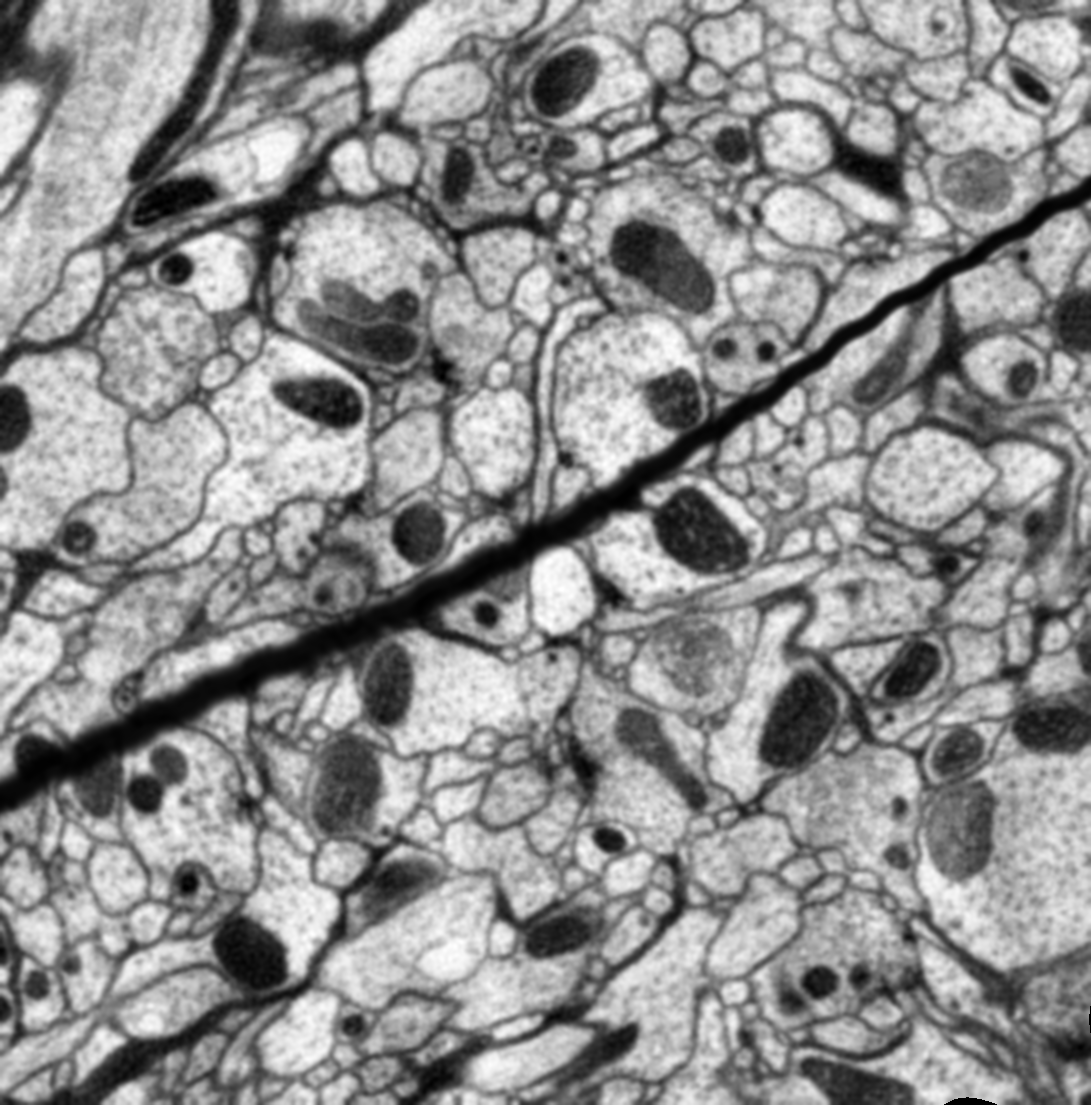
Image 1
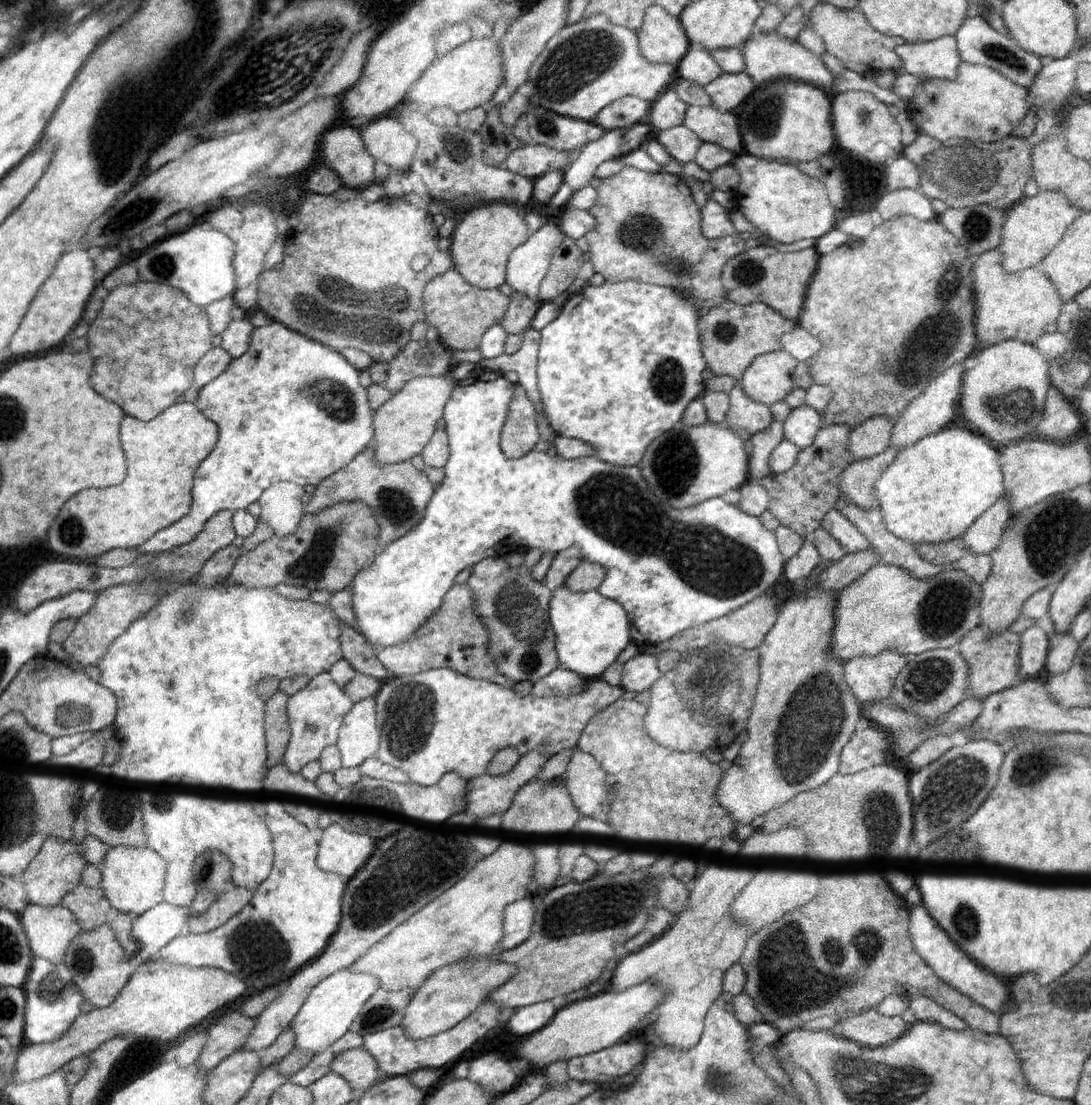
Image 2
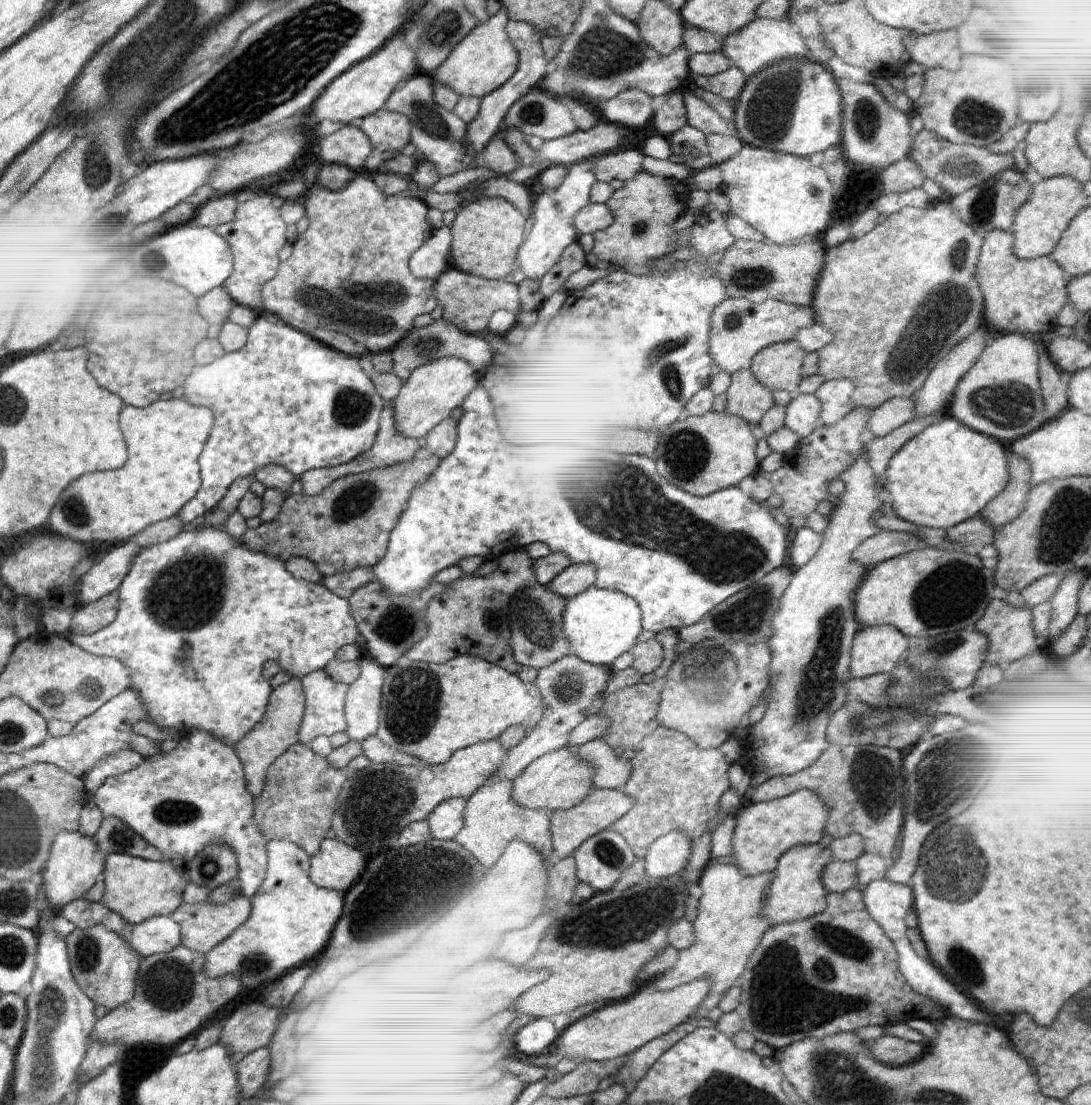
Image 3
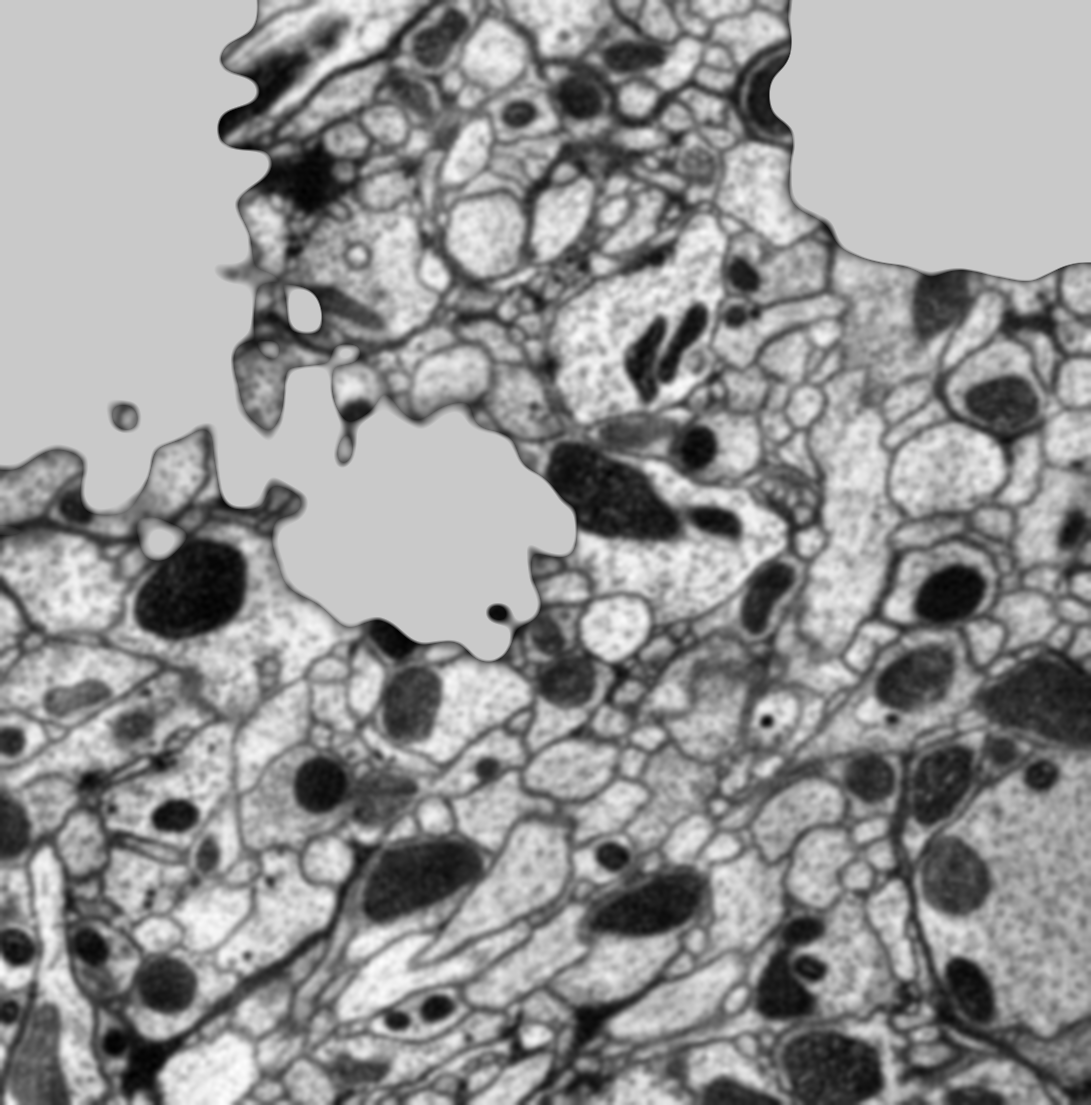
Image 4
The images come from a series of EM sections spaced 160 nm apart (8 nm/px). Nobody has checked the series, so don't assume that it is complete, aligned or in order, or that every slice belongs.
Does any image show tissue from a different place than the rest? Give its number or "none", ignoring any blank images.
none

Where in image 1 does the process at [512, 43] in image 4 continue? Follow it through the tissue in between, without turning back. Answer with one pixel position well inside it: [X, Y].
[451, 93]

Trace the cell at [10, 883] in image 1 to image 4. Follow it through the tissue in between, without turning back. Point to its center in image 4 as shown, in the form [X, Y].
[82, 842]

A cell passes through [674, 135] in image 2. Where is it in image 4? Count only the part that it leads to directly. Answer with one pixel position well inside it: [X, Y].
[701, 165]

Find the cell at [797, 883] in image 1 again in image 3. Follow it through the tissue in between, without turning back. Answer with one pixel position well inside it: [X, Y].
[839, 877]

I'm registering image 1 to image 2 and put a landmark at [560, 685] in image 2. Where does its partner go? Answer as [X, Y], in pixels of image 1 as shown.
[549, 652]

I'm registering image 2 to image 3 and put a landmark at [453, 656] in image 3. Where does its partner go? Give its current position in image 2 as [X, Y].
[452, 667]

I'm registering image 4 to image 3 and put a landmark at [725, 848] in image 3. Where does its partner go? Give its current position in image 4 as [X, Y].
[725, 848]

